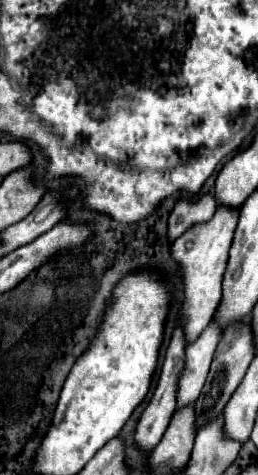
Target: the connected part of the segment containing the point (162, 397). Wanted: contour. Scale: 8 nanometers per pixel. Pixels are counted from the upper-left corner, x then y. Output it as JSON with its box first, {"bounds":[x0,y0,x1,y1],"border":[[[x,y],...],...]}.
{"bounds":[136,326,186,450],"border":[[[178,326],[172,334],[172,340],[170,340],[170,346],[168,346],[168,352],[166,352],[166,360],[162,364],[162,372],[160,372],[160,380],[158,380],[158,386],[156,386],[156,392],[148,404],[148,408],[142,412],[140,420],[138,420],[138,426],[136,426],[136,442],[140,448],[144,450],[152,450],[156,448],[156,444],[160,442],[174,410],[176,410],[176,402],[178,402],[178,378],[184,370],[184,358],[186,358],[186,338],[184,338],[184,328]]]}

